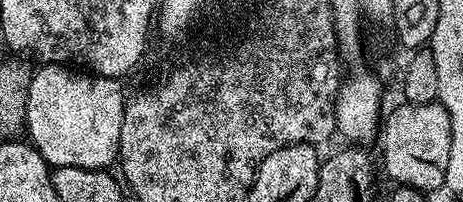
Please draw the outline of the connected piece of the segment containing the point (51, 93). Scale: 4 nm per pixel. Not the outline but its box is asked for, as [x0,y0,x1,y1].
[24,64,127,170]

